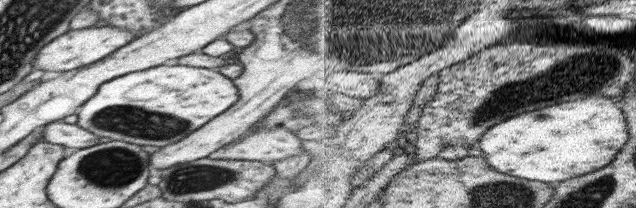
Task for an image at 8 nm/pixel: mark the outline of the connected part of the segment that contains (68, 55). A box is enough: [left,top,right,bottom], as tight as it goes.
[33,26,137,72]

